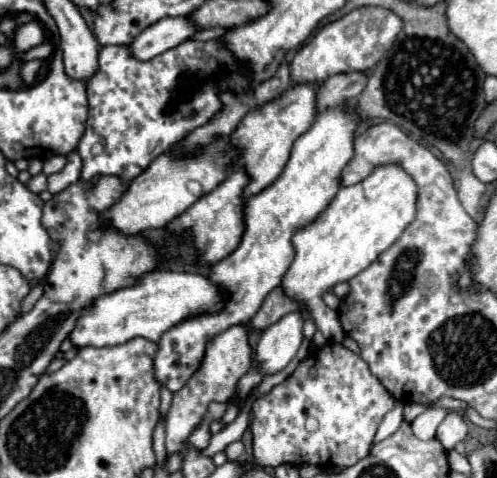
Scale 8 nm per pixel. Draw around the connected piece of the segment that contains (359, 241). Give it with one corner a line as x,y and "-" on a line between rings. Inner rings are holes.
378,166
366,180
340,188
328,208
310,224
296,230
292,236
292,246
296,258
292,266
282,276
284,296
302,304
306,318
312,318
316,328
330,342
342,342
338,312
324,304
324,294
332,290
338,282
348,282
370,266
394,240
402,234
406,224
414,220
416,212
416,184
398,166

